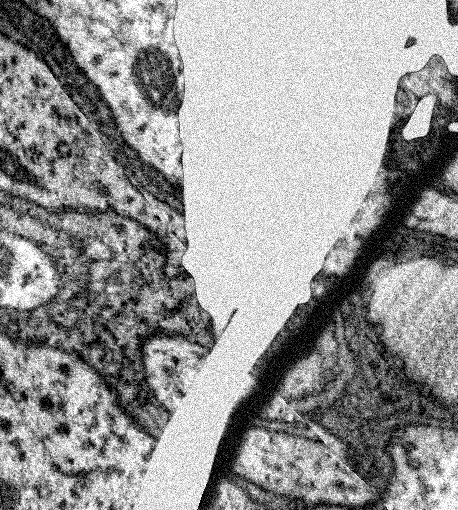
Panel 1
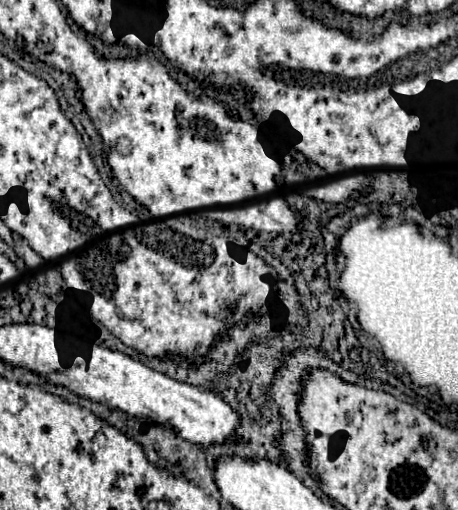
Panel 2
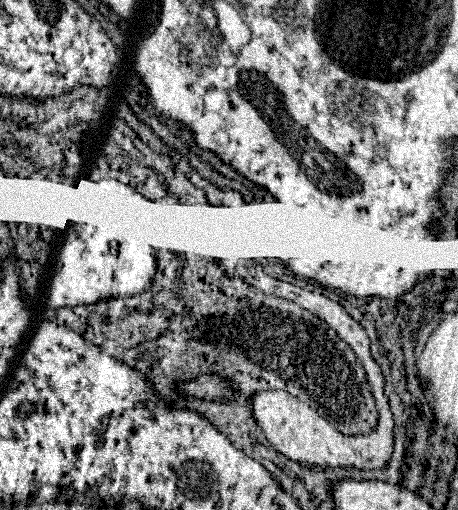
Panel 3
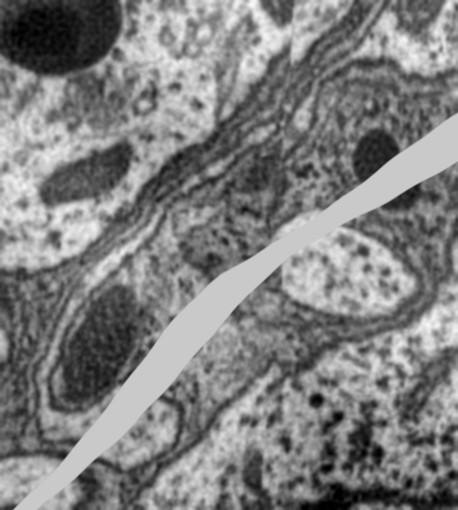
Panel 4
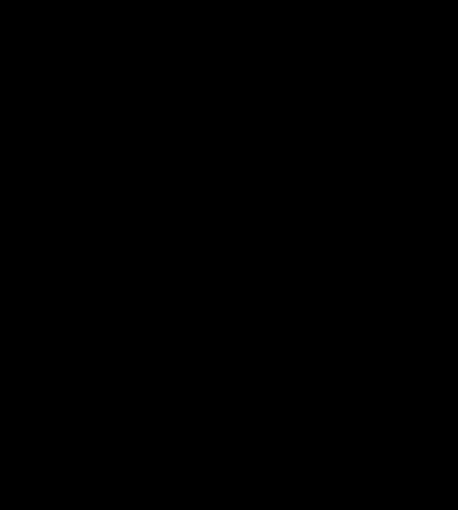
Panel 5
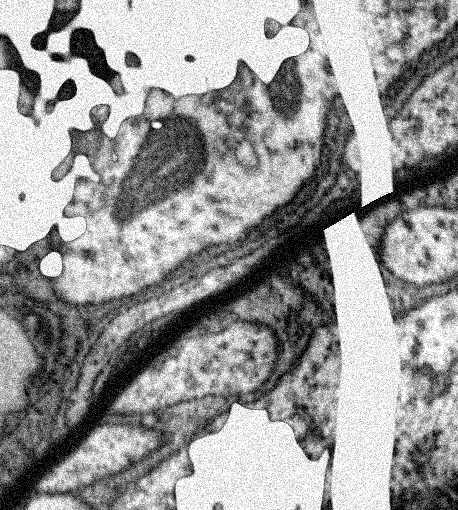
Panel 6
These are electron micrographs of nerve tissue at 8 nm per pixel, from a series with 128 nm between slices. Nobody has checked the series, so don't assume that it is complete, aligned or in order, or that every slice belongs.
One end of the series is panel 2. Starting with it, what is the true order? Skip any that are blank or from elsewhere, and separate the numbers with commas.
2, 1, 6, 3, 4

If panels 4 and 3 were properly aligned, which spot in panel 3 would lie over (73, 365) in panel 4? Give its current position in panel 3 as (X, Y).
(372, 404)

